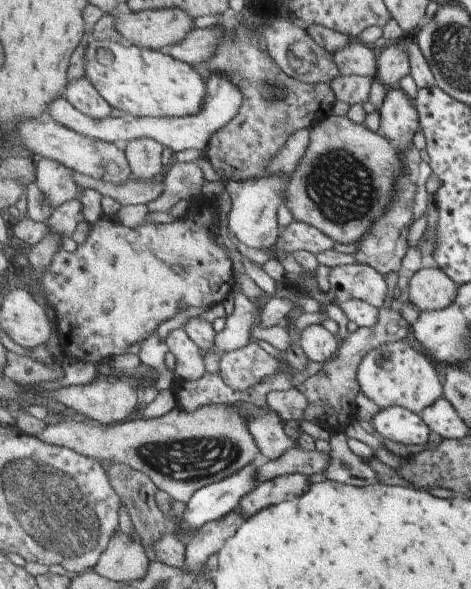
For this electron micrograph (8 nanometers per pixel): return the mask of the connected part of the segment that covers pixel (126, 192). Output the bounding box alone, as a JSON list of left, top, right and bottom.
[73,171,166,205]

